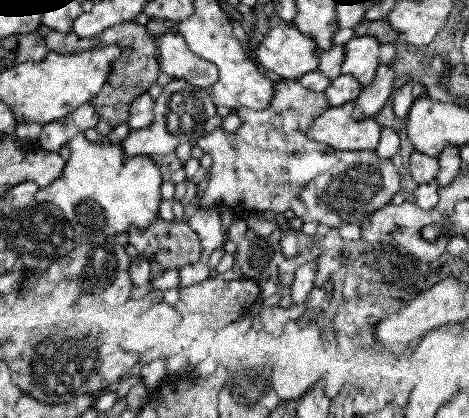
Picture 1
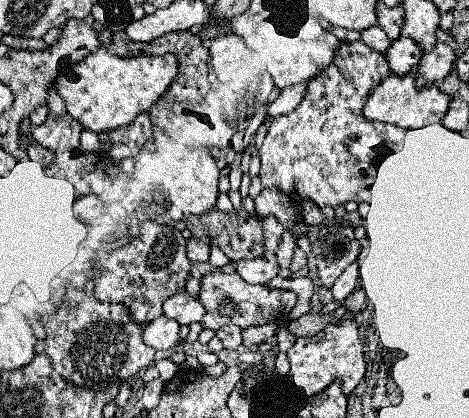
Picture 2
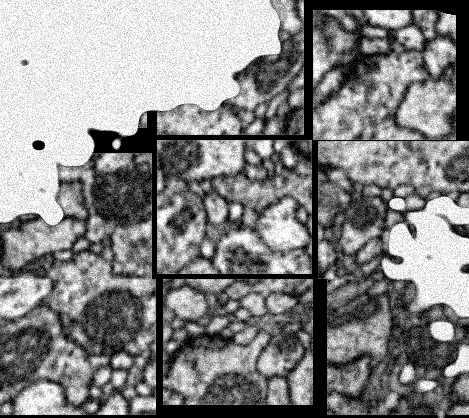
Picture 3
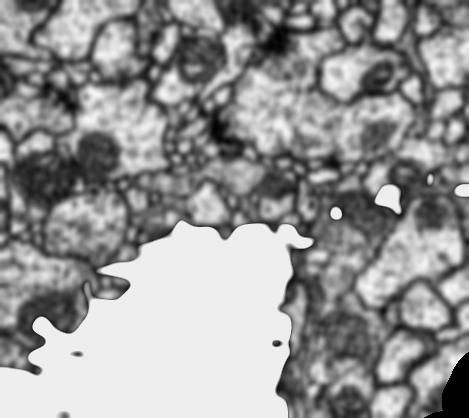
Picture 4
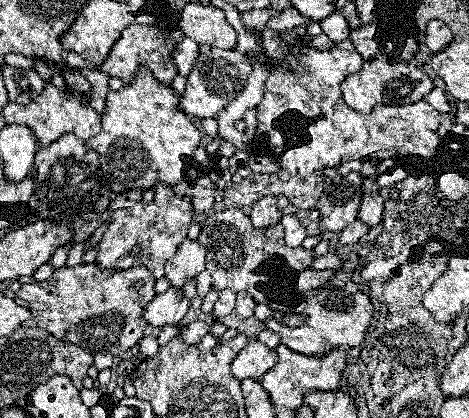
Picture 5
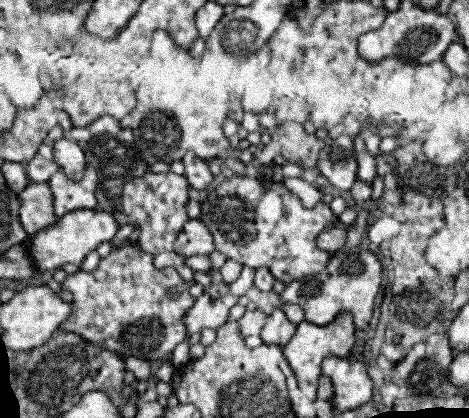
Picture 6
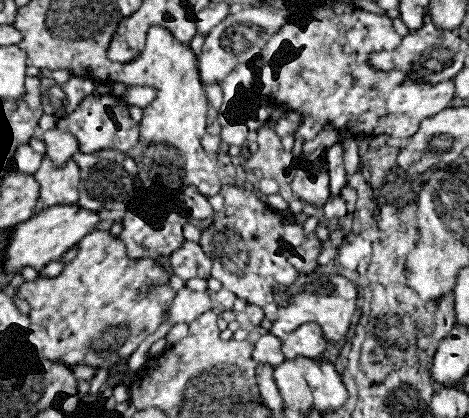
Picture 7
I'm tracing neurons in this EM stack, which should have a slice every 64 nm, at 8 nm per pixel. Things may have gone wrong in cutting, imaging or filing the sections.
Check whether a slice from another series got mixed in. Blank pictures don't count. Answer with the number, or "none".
none

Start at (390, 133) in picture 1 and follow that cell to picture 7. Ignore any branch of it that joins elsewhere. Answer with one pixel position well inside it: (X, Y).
(468, 85)

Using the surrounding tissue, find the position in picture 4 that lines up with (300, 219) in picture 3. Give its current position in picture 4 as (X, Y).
(222, 203)

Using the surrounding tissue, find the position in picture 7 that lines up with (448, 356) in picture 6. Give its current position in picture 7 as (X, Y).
(427, 392)

